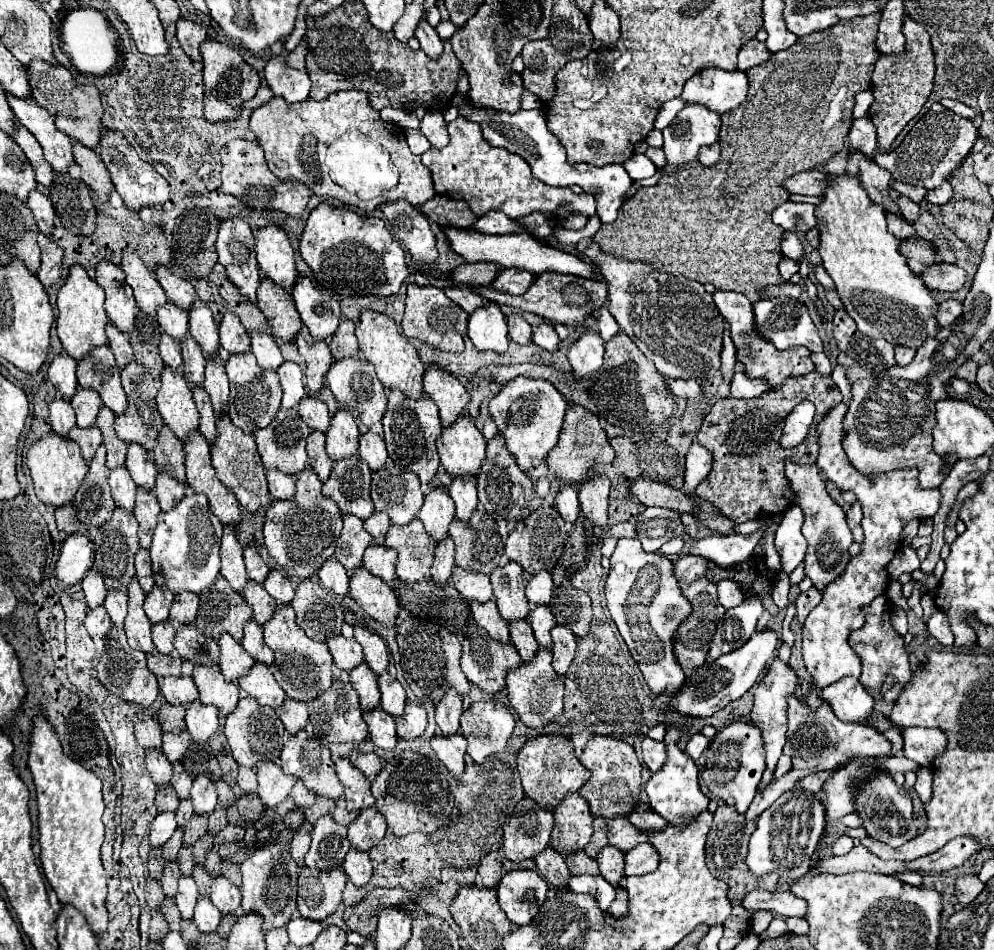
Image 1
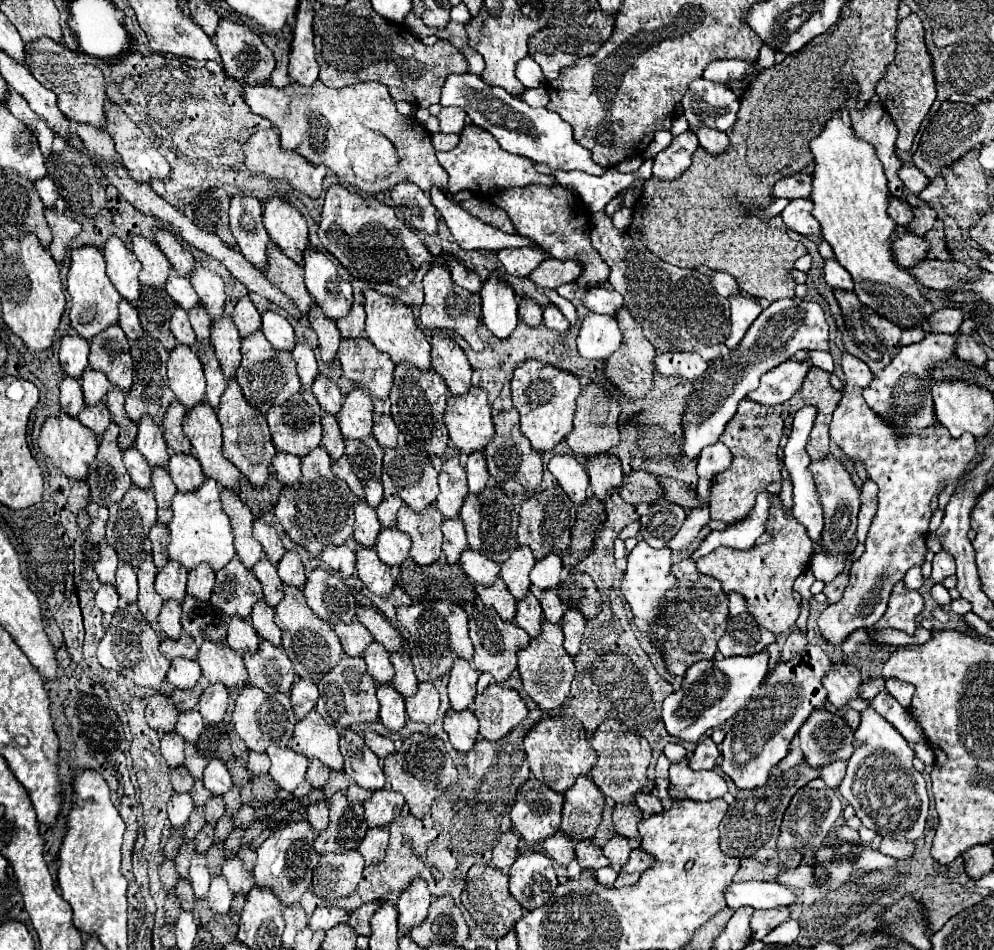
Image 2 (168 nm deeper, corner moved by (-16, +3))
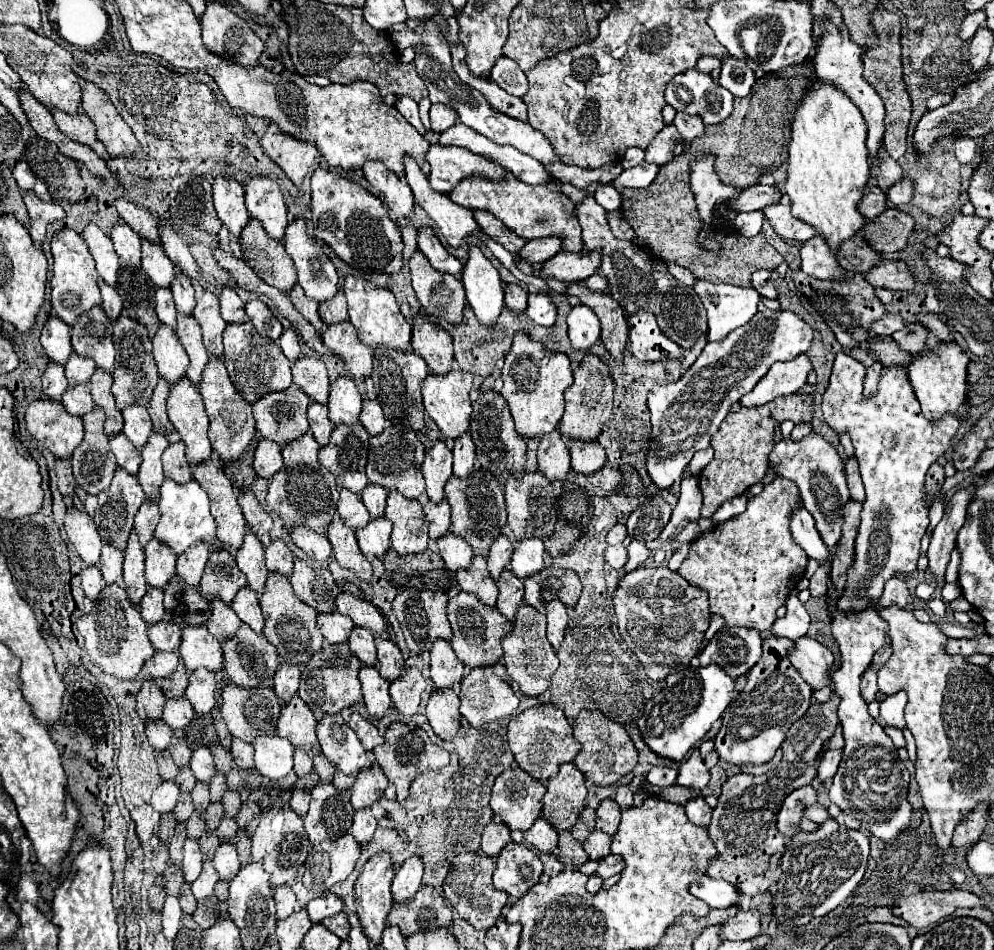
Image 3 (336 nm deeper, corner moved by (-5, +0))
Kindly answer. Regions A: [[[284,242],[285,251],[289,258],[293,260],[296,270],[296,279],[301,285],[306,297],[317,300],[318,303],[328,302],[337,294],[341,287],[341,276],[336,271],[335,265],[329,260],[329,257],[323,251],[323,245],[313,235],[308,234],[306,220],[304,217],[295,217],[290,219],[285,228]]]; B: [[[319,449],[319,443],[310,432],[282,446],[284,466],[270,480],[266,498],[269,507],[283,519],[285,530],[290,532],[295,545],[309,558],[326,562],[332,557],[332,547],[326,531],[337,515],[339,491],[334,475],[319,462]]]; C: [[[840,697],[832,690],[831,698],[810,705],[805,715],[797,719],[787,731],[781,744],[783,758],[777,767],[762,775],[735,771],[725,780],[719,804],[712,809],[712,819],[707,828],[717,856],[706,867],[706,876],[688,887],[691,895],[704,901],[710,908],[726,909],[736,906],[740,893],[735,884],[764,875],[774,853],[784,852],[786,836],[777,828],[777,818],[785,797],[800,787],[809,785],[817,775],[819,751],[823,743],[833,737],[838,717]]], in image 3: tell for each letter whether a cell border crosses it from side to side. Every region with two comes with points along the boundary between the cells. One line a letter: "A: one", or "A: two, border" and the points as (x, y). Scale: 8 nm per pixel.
A: one
B: two, border (290, 531), (289, 529), (294, 524), (302, 523), (313, 530), (325, 534)
C: two, border (706, 876), (721, 878), (734, 884)

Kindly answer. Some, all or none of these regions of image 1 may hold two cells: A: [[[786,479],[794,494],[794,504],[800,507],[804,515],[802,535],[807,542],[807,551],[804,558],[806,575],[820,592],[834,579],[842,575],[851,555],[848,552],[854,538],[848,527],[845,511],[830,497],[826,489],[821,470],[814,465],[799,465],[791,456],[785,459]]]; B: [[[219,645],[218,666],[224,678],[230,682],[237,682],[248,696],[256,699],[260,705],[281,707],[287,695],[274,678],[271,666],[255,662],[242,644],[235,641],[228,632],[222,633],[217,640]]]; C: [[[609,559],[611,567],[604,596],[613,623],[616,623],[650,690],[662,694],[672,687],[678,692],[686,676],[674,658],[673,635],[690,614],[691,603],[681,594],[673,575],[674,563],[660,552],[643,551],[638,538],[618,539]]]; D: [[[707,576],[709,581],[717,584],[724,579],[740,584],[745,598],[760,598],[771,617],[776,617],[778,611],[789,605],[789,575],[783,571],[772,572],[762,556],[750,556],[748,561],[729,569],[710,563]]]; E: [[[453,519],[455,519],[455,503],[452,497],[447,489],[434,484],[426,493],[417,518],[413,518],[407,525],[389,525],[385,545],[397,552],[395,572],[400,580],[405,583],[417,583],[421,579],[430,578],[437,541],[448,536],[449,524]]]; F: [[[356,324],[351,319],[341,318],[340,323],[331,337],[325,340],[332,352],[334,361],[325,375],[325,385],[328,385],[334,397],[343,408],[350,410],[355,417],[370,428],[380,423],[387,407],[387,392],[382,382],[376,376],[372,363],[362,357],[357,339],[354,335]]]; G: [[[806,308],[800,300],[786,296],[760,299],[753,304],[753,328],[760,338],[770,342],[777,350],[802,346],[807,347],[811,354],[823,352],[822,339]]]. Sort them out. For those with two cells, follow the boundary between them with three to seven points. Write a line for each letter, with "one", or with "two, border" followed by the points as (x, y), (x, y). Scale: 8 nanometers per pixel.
A: one
B: two, border (255, 662), (247, 672), (236, 681)
C: one
D: two, border (777, 574), (770, 593), (773, 602), (780, 609)
E: two, border (417, 518), (425, 529), (436, 541)
F: two, border (361, 357), (345, 356), (334, 360)
G: one

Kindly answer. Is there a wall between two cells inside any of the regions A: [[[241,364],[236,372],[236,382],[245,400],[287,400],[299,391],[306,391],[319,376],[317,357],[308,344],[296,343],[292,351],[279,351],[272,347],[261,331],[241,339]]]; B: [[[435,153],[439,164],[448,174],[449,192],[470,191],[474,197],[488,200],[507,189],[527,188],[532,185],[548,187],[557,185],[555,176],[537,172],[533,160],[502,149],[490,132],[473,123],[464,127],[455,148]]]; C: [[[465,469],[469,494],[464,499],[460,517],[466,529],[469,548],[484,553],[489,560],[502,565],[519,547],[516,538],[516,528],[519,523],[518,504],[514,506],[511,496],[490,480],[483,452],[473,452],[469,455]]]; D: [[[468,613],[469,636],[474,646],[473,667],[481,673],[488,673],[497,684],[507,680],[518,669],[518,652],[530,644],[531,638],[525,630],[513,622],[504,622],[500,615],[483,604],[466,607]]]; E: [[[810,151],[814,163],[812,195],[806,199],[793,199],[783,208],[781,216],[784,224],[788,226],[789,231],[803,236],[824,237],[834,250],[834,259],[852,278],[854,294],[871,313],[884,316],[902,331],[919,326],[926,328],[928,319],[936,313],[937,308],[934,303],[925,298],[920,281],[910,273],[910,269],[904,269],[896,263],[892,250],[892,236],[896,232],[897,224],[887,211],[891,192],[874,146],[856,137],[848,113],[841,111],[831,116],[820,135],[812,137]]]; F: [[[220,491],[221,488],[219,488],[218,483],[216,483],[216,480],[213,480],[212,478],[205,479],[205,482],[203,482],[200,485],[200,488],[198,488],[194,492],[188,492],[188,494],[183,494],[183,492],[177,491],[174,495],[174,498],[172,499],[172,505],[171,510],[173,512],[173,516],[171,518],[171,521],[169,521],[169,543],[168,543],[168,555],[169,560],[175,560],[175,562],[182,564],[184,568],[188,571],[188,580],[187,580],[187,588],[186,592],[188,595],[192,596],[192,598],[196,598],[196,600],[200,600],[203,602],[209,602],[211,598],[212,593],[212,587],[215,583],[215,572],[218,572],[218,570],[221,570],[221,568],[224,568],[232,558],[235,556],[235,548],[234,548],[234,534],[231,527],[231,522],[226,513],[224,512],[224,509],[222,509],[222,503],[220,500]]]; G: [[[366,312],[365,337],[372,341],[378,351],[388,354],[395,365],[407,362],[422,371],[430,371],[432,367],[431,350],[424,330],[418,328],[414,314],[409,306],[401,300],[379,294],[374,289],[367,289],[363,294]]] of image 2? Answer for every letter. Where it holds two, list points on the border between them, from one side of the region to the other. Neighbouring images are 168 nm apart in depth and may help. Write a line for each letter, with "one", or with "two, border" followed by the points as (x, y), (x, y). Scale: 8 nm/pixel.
A: two, border (291, 351), (290, 355), (295, 364), (301, 390)
B: one
C: two, border (491, 481), (477, 495), (469, 493)
D: one
E: two, border (810, 197), (812, 203), (811, 213), (820, 226), (821, 234)
F: two, border (188, 571), (202, 562), (206, 563), (214, 572)
G: one

